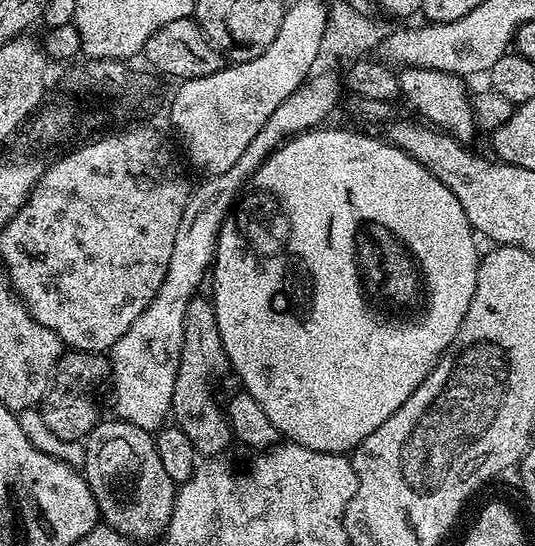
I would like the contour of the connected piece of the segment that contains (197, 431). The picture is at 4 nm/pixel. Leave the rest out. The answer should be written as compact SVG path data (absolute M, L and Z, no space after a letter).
M210 298L190 299L185 309L185 333L181 361L177 369L177 385L173 389L171 415L174 422L193 441L196 452L203 457L219 457L230 443L233 443L231 427L221 403L215 400L211 379L228 374L227 354L221 345L221 333L217 329L217 313Z

